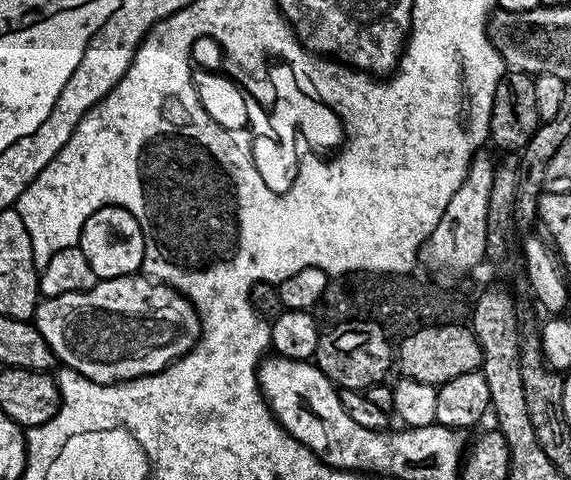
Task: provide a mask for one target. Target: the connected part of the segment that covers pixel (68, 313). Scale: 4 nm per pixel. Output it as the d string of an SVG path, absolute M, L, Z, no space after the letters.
M147 275L106 277L81 293L44 297L36 306L34 324L42 339L50 343L61 366L100 385L115 385L118 381L131 381L133 377L145 377L162 371L195 347L201 331L200 314L191 301L176 289L162 281L153 281Z

